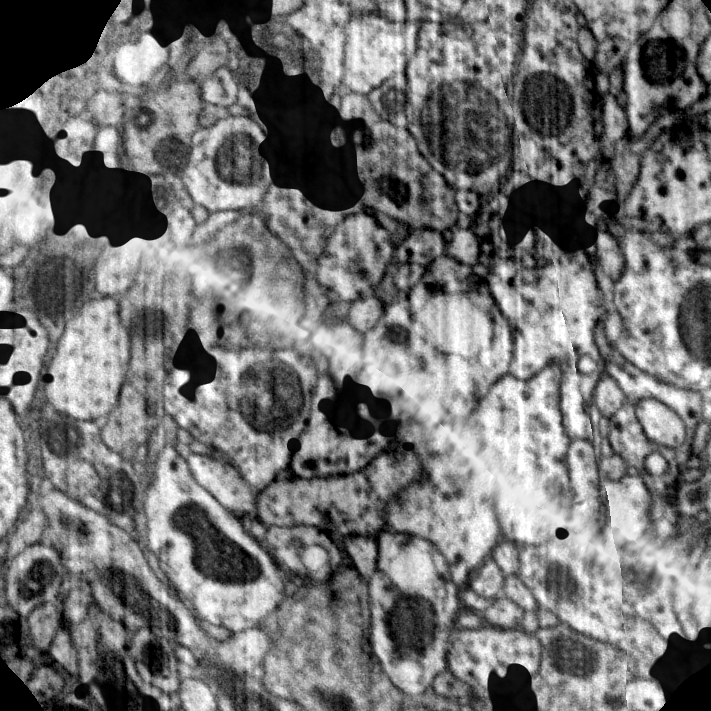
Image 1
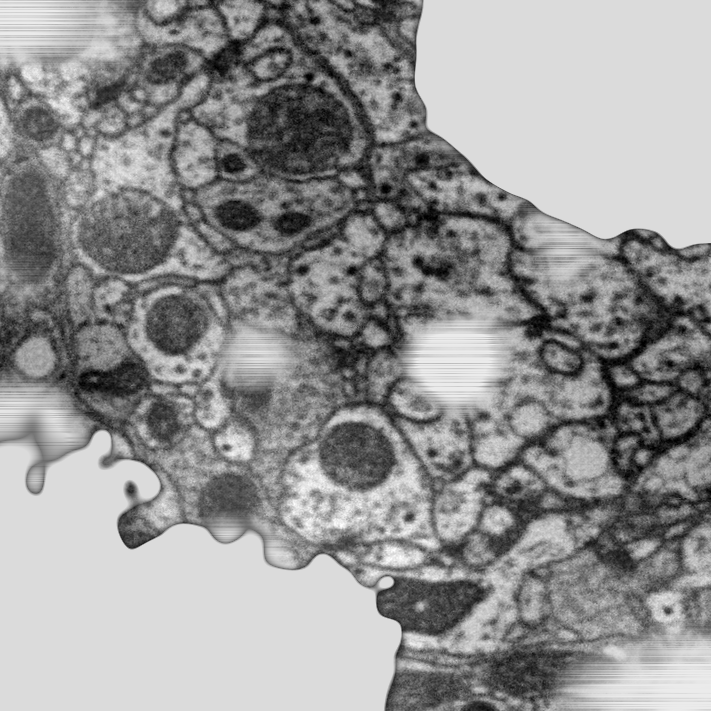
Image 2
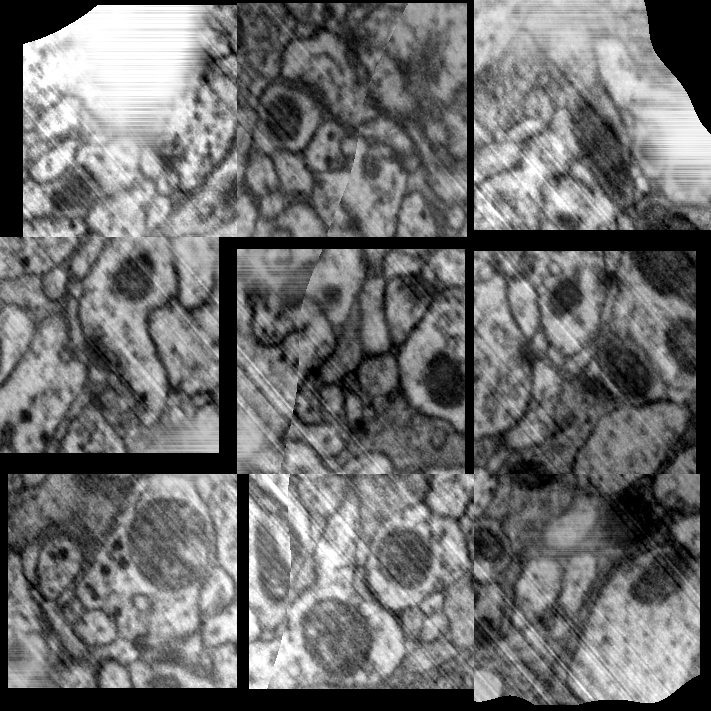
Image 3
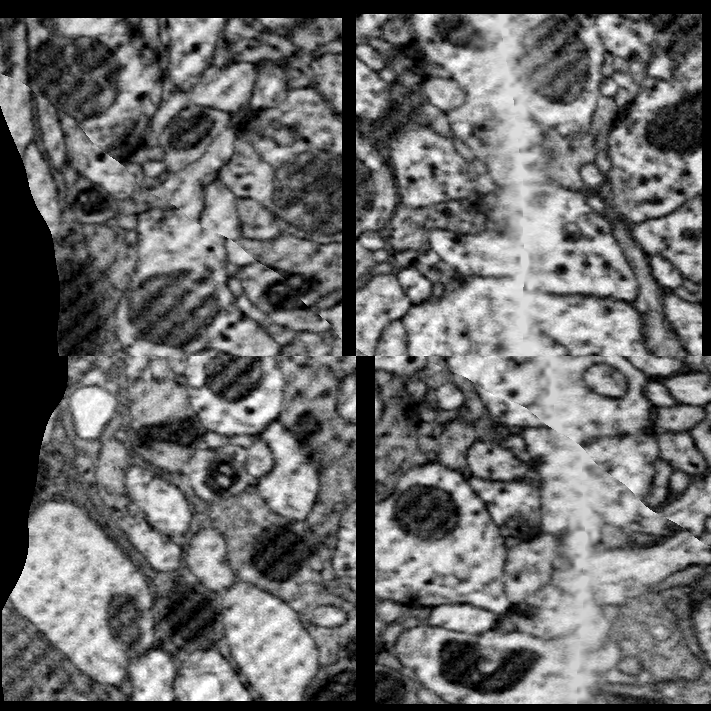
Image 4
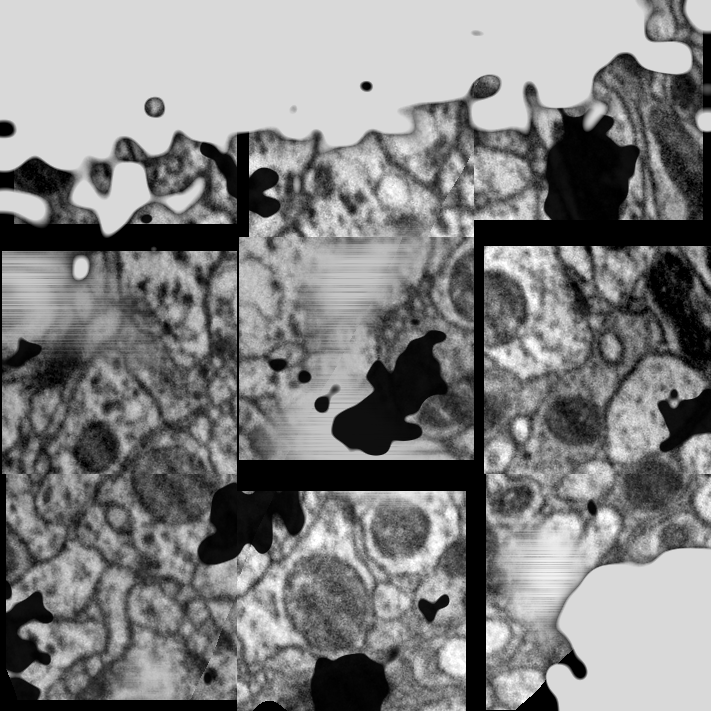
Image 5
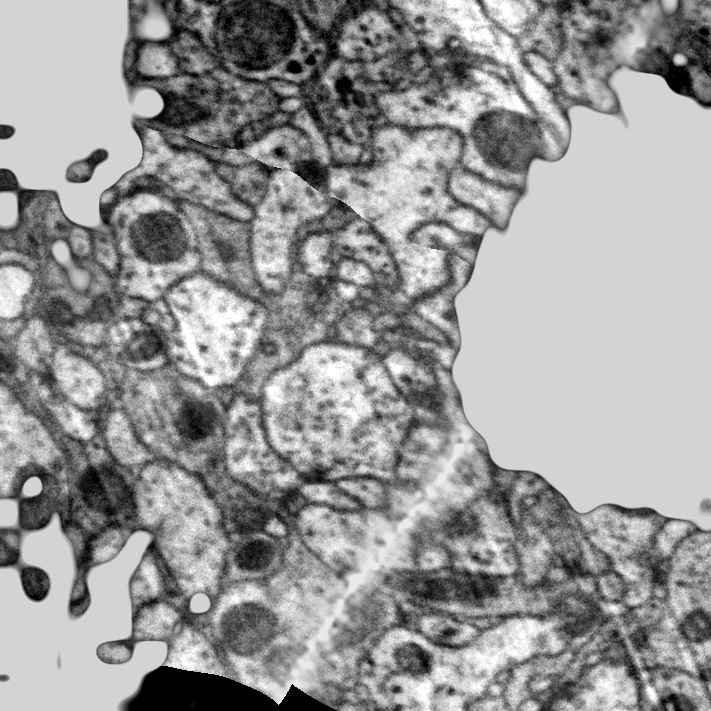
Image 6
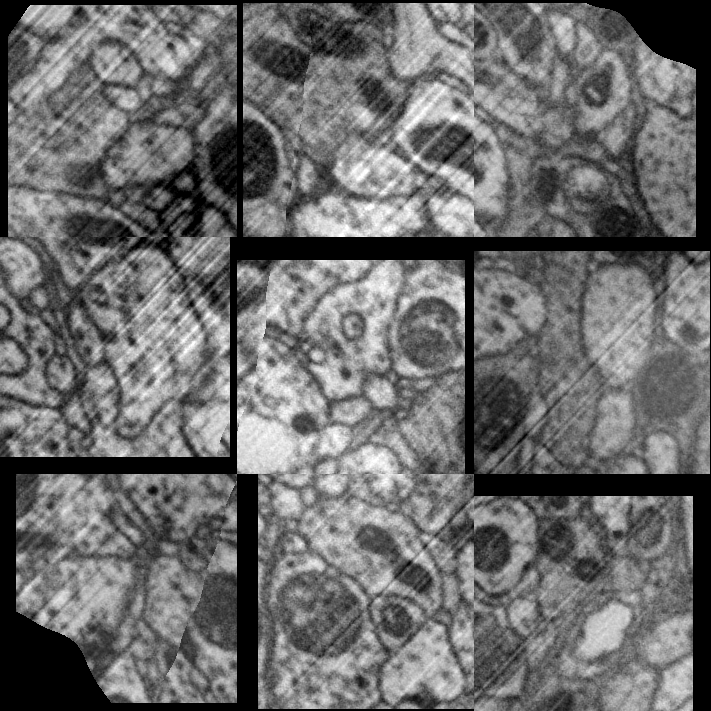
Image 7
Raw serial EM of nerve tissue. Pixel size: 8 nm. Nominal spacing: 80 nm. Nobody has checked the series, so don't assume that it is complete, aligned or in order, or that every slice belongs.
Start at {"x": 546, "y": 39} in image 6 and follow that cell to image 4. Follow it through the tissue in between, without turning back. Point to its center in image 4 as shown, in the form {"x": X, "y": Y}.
{"x": 571, "y": 154}

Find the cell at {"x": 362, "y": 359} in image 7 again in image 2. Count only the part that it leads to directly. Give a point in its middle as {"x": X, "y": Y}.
{"x": 445, "y": 447}

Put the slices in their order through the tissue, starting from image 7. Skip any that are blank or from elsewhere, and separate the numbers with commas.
7, 1, 5, 2, 4, 3, 6

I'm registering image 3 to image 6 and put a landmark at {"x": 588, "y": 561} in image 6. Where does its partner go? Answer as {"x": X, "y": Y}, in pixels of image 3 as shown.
{"x": 527, "y": 51}

